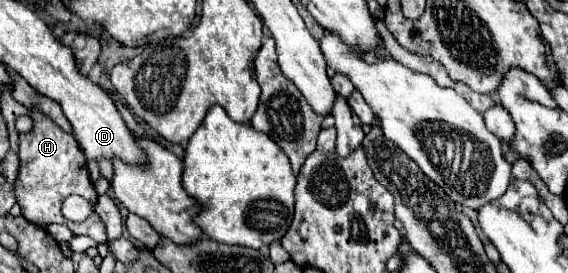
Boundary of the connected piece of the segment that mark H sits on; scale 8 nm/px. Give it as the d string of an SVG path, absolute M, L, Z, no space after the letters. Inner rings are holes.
M32 112L32 120L34 120L34 130L28 134L20 134L20 174L16 180L16 198L24 216L30 222L64 224L72 230L74 236L84 234L100 244L106 242L106 228L98 214L90 214L86 222L76 224L68 222L60 212L64 198L76 194L78 170L88 170L86 158L78 148L76 140L72 138L72 134L64 132L58 124L54 124L48 116L42 116L40 112Z

